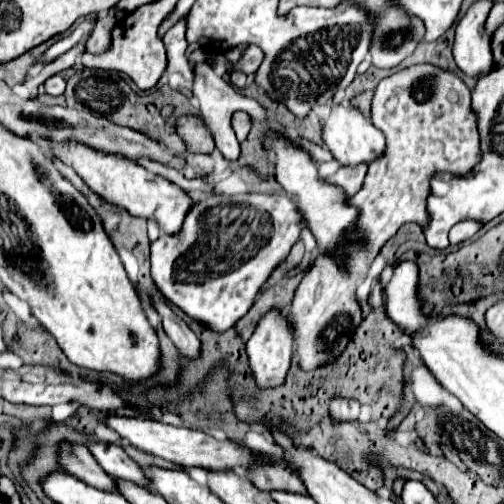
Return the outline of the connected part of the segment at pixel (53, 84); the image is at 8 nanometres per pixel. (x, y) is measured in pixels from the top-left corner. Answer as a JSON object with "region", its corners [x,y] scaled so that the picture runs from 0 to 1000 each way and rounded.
{"region":[[[111,147],[89,161],[87,173],[93,187],[123,188],[131,177],[131,161]]]}

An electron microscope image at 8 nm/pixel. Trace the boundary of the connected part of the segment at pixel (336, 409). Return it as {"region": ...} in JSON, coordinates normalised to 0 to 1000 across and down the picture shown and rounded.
{"region":[[[659,792],[655,800],[655,827],[667,839],[694,839],[706,835],[714,823],[714,804],[702,792]]]}

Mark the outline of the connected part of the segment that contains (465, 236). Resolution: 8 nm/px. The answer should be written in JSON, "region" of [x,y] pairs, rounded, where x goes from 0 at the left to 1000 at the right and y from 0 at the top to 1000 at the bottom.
{"region":[[[929,435],[921,442],[909,442],[905,450],[893,454],[893,486],[913,486],[917,478],[937,474],[956,450],[960,450],[960,442],[944,442],[940,435]]]}

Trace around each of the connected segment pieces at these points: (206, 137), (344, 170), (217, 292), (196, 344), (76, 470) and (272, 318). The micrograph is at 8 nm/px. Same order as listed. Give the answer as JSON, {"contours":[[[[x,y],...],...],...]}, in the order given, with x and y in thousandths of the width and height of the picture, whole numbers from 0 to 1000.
{"contours":[[[[357,232],[353,264],[365,272],[377,300],[417,304],[425,296],[425,276],[421,276],[413,252],[401,240],[393,240],[389,232]]],[[[710,327],[710,331],[675,331],[659,351],[647,355],[647,363],[659,363],[667,371],[675,371],[683,379],[683,387],[690,387],[690,395],[714,379],[722,347],[726,347],[726,327]]],[[[425,387],[381,411],[353,466],[317,466],[302,482],[298,546],[313,577],[377,633],[444,661],[500,613],[524,562],[603,454],[611,450],[571,387]]],[[[310,601],[310,617],[321,625],[325,657],[341,673],[341,681],[349,685],[357,704],[369,712],[397,708],[397,677],[377,657],[377,649],[329,601]]],[[[119,883],[119,919],[139,938],[163,950],[167,958],[194,966],[202,974],[230,974],[230,958],[222,958],[222,942],[214,942],[190,911],[183,911],[183,899],[167,883]]],[[[536,617],[512,637],[512,649],[496,677],[488,681],[492,724],[504,748],[508,768],[516,772],[544,772],[563,764],[563,752],[579,724],[579,649],[571,645],[567,629],[556,629],[548,617]]]]}

